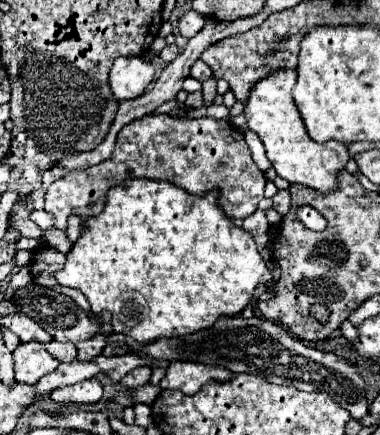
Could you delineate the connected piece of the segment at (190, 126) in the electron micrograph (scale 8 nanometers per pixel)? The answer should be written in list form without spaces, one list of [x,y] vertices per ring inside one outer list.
[[[148,114],[126,124],[118,132],[116,148],[108,160],[54,182],[46,192],[44,208],[54,214],[56,228],[60,230],[68,228],[68,216],[72,214],[76,214],[84,226],[88,218],[104,210],[108,190],[122,184],[126,178],[166,180],[194,196],[218,190],[218,208],[232,220],[244,220],[254,214],[258,202],[264,198],[266,186],[266,176],[254,164],[244,142],[244,134],[230,126],[228,120],[214,120],[208,116],[198,120],[180,120],[166,114]]]

